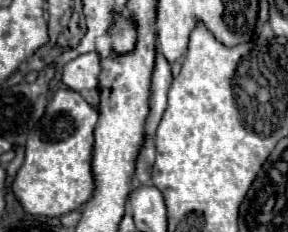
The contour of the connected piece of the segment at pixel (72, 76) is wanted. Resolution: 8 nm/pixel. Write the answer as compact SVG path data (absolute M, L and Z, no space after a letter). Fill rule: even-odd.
M85 53L85 55L79 55L77 59L69 61L63 67L63 77L61 79L69 89L83 91L83 89L97 87L99 73L101 73L99 53Z

